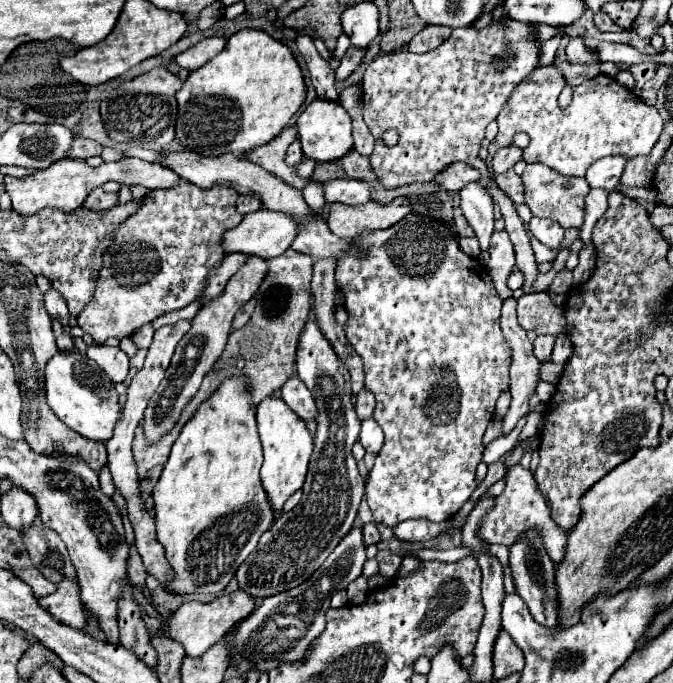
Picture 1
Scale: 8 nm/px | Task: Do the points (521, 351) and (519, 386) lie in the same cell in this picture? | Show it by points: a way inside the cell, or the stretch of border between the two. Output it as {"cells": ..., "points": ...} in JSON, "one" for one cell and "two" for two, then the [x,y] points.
{"cells":"one","points":[[527,369]]}

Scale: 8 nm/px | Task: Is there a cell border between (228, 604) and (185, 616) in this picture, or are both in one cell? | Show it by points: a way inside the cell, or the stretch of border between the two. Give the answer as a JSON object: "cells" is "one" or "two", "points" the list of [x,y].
{"cells":"one","points":[[207,613]]}

